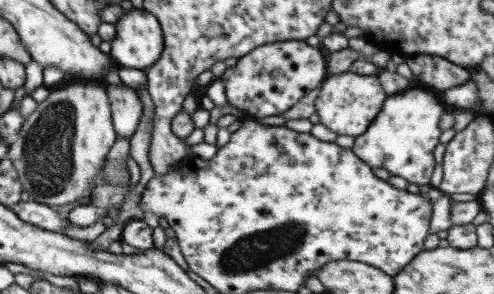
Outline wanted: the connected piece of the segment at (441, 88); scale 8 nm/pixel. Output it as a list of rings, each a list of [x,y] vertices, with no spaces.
[[[418,51],[410,54],[405,62],[422,87],[440,94],[472,80],[469,70],[436,55]]]

